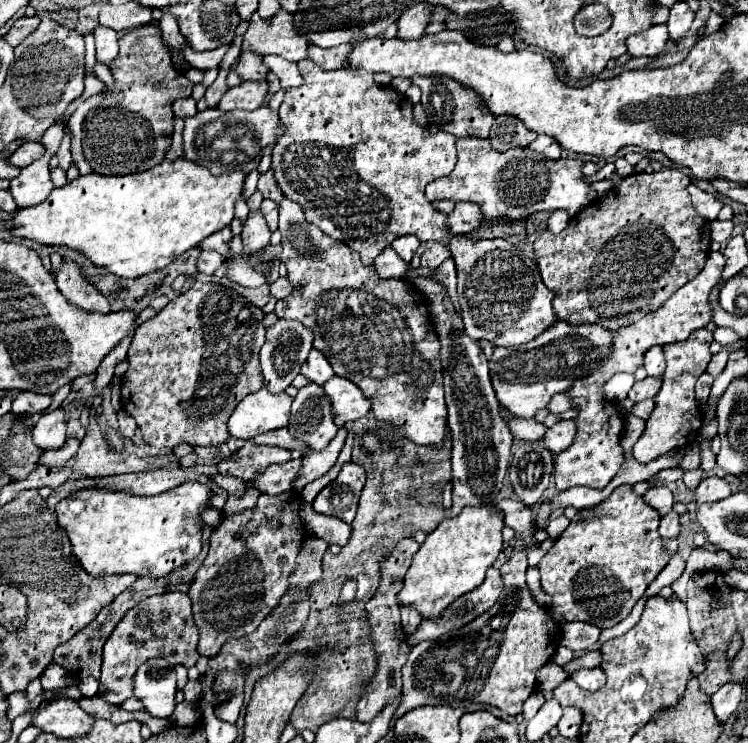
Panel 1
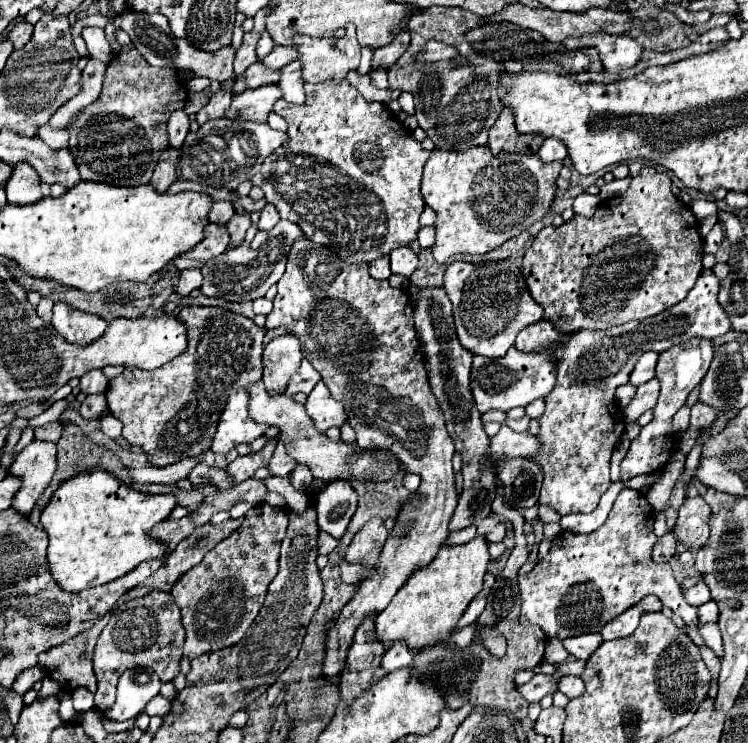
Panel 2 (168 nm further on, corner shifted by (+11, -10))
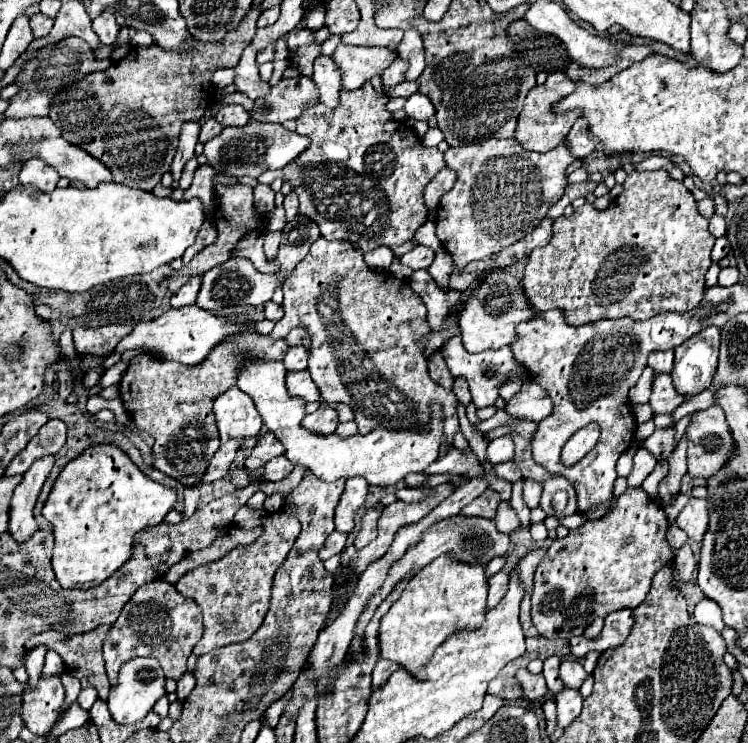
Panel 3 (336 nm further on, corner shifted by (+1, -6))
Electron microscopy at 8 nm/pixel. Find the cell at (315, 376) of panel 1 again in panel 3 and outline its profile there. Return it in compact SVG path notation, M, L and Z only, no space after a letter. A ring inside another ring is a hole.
M289 371L287 373L287 391L291 391L291 395L295 395L295 397L305 399L307 403L321 399L321 393L319 393L317 385L313 383L309 371Z

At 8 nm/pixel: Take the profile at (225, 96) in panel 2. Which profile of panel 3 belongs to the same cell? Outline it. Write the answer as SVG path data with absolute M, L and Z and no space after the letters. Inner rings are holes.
M225 105L225 107L219 109L215 119L223 127L243 127L251 117L249 117L249 113L241 105Z

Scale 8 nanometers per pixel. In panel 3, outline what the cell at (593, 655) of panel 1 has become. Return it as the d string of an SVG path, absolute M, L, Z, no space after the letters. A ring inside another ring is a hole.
M519 669L515 673L515 681L521 685L525 699L543 701L543 695L547 693L547 685L543 681L543 675L533 675L527 669Z

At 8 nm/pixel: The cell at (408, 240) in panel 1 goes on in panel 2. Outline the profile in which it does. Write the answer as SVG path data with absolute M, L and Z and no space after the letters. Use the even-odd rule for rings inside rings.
M397 247L389 253L391 257L391 271L409 277L417 269L417 255L411 251L411 247Z

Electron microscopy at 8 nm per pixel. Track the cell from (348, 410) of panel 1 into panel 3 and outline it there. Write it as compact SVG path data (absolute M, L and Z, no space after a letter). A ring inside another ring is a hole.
M319 407L315 413L309 413L303 417L303 427L319 435L333 435L337 425L339 425L337 411L333 411L331 407Z

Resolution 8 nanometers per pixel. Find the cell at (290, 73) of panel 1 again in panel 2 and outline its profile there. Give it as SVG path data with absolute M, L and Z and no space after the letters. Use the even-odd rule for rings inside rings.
M293 61L285 67L279 69L279 81L275 83L281 87L283 99L295 105L301 105L305 101L305 91L303 91L303 79L301 79L301 63Z

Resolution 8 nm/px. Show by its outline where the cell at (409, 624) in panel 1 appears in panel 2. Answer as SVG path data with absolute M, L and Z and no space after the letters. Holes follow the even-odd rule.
M397 643L387 649L387 653L381 661L381 667L385 671L395 671L395 669L407 667L411 663L413 663L413 651L409 651L409 647L405 647L405 643Z

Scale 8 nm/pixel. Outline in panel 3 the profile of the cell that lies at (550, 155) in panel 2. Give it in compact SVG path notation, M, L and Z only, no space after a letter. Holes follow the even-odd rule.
M579 118L579 121L573 125L573 129L569 131L565 145L569 147L571 155L583 159L587 155L591 155L595 151L595 139L589 139L588 122L585 119Z

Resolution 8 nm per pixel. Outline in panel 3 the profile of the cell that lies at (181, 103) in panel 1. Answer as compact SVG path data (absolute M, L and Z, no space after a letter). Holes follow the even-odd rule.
M185 123L183 125L181 137L179 137L179 149L177 149L177 155L175 155L173 165L171 165L171 175L173 175L175 181L179 181L185 163L195 155L195 145L199 141L199 131L201 131L201 123Z

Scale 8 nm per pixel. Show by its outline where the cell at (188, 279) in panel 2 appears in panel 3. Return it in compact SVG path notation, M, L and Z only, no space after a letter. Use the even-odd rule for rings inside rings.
M191 277L175 295L171 295L171 307L193 305L201 287L201 277Z

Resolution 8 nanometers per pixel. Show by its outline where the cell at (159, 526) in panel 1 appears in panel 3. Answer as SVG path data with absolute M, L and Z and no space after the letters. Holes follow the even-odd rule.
M99 443L71 459L47 497L41 515L53 525L53 571L65 587L89 589L113 575L133 551L133 535L154 527L173 509L177 493L139 471L121 447Z

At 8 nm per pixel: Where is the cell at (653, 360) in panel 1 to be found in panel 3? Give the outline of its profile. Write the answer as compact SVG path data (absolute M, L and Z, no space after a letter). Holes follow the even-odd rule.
M653 351L649 355L649 367L655 373L669 373L673 367L673 351Z

